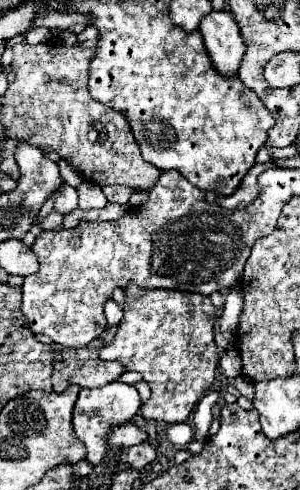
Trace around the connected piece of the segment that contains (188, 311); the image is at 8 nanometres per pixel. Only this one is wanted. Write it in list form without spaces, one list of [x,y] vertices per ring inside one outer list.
[[[135,283],[125,287],[125,317],[117,325],[117,333],[111,345],[99,349],[101,361],[119,361],[127,371],[137,371],[151,387],[151,397],[141,405],[143,419],[155,419],[165,423],[183,423],[201,401],[205,391],[215,381],[215,369],[219,365],[219,351],[213,341],[213,323],[217,309],[209,297],[199,293],[167,291],[167,289],[139,289]]]

